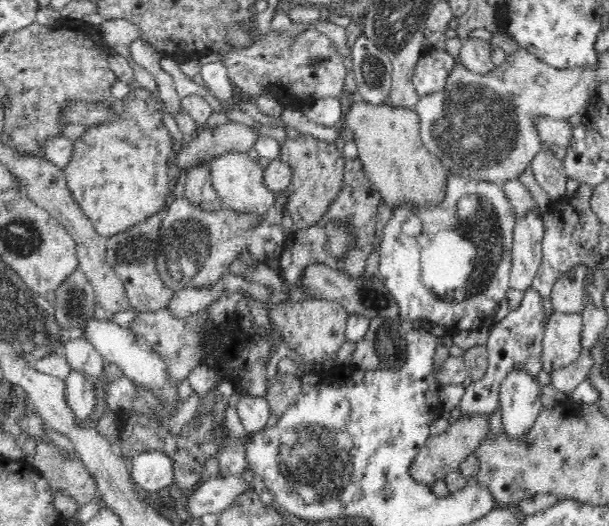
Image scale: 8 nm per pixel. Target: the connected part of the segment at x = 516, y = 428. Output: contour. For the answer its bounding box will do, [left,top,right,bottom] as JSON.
[499,368,541,439]

